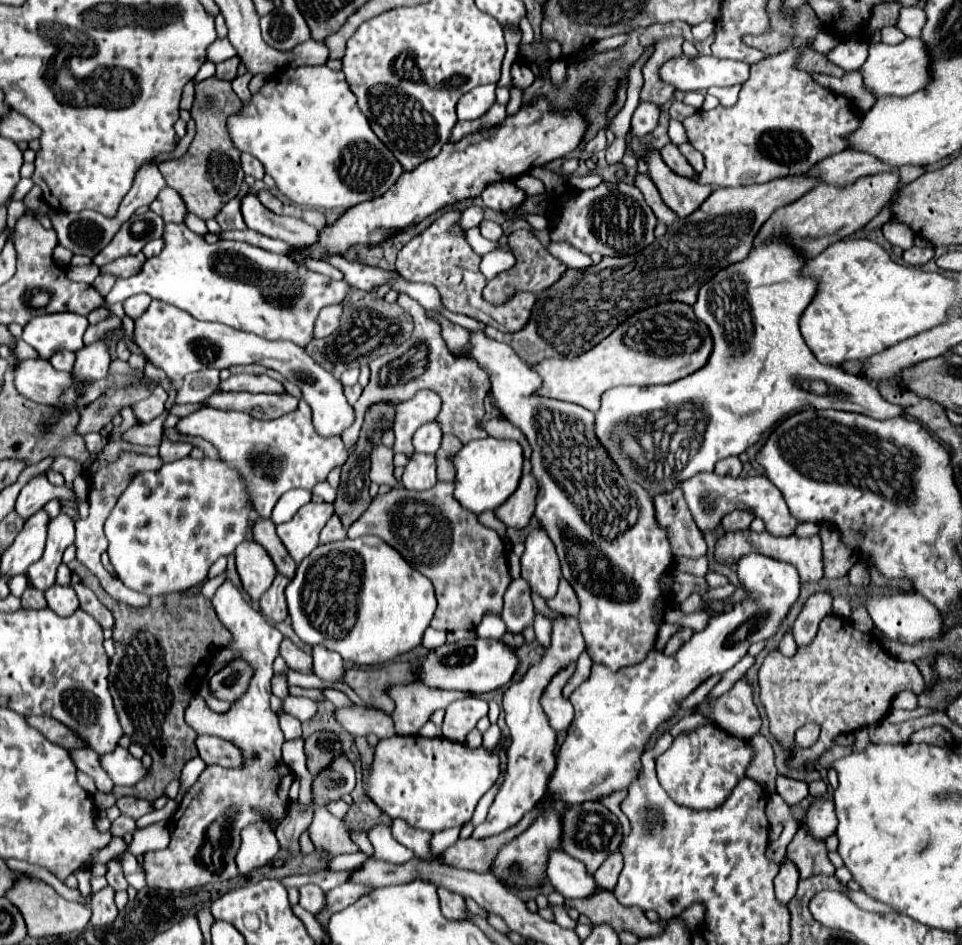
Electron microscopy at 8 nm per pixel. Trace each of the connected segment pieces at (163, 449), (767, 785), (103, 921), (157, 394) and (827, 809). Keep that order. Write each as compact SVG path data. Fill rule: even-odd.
M162 441L160 445L160 457L164 459L164 463L172 463L176 459L186 457L192 451L192 445L188 443L170 443L170 441Z
M760 733L752 735L748 739L748 743L754 749L754 759L752 759L746 775L756 779L764 787L764 791L770 795L774 791L774 781L776 781L776 765L774 765L772 747L766 741L766 737L762 737Z
M104 887L98 893L94 893L90 909L92 909L90 923L94 927L110 925L116 919L116 915L118 915L118 909L114 905L114 889L112 887Z
M154 387L152 395L144 401L138 401L134 405L134 413L136 413L136 419L142 421L142 423L148 423L152 419L156 419L158 415L164 413L164 403L168 399L168 393L162 389L162 387Z
M814 799L806 813L806 825L818 839L826 839L836 831L836 813L834 813L834 803L830 799Z

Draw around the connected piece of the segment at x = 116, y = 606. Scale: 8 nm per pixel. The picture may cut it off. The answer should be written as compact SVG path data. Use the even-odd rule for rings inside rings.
M78 559L70 561L68 569L74 571L82 579L82 583L98 595L98 599L112 611L116 619L116 625L114 625L116 655L110 661L110 679L108 679L110 693L112 693L114 707L118 711L124 735L128 735L134 743L138 743L152 755L150 779L144 779L134 787L114 787L110 793L96 791L92 797L96 805L100 805L102 809L108 809L124 795L154 801L160 795L164 795L166 785L172 779L180 777L186 761L198 755L198 749L194 745L196 731L184 721L184 711L190 699L196 697L198 685L208 673L212 657L218 653L220 647L226 647L232 641L232 635L218 619L212 599L206 599L202 593L158 595L148 605L150 609L156 609L156 613L148 617L144 609L138 611L136 607L130 607L106 595L96 575L88 567L78 563ZM148 619L156 621L156 661L152 661L150 645L134 647L136 643L146 643L142 641L142 637L140 641L136 639L138 639L138 633L142 635L150 627ZM138 649L144 649L144 651L138 651ZM140 663L144 663L144 667L140 667Z

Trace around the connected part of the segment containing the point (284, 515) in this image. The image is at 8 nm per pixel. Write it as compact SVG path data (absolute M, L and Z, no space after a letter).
M294 489L294 491L288 491L286 495L282 495L272 511L272 521L278 525L278 523L284 523L284 521L290 521L296 511L306 505L310 501L312 493L306 491L306 489Z

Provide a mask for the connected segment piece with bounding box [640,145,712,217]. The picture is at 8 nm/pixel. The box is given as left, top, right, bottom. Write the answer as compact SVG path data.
M650 145L642 147L640 159L646 161L648 175L654 181L654 185L658 187L664 203L674 213L678 213L678 217L686 217L692 211L696 211L704 203L704 199L710 195L710 191L712 191L710 185L700 185L698 181L692 181L688 177L676 175L662 161L660 153L656 149L652 149Z

